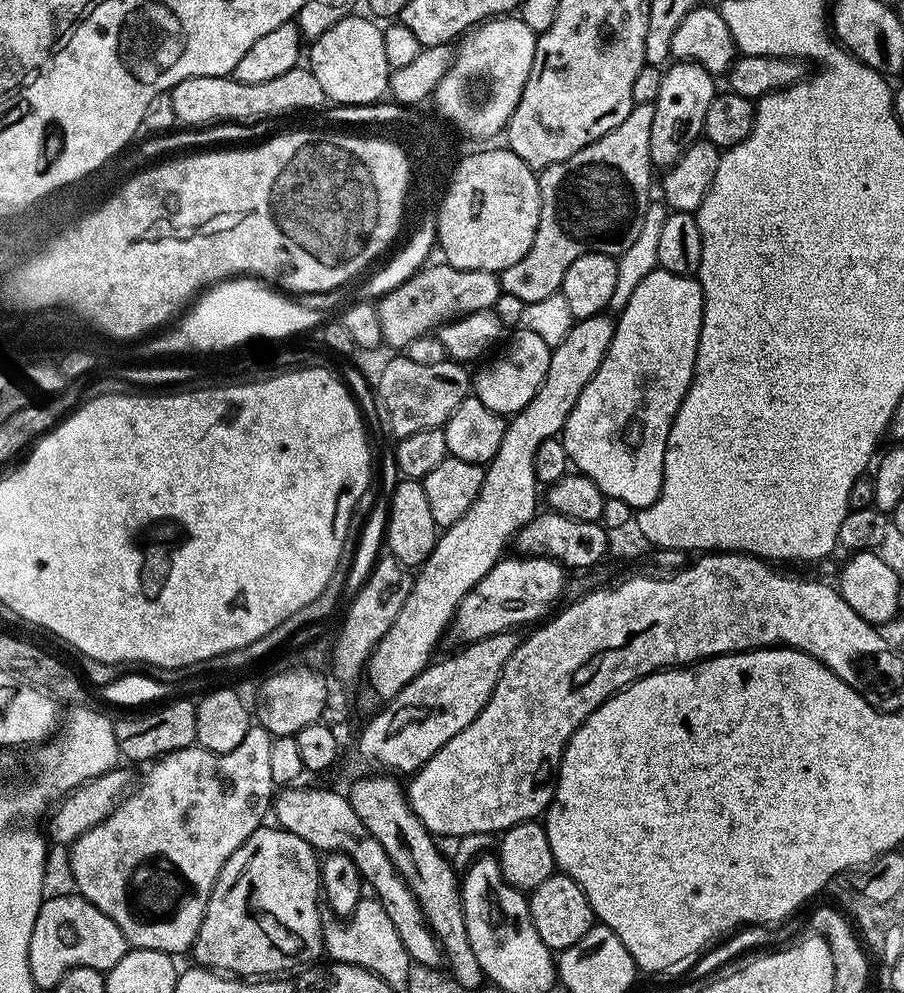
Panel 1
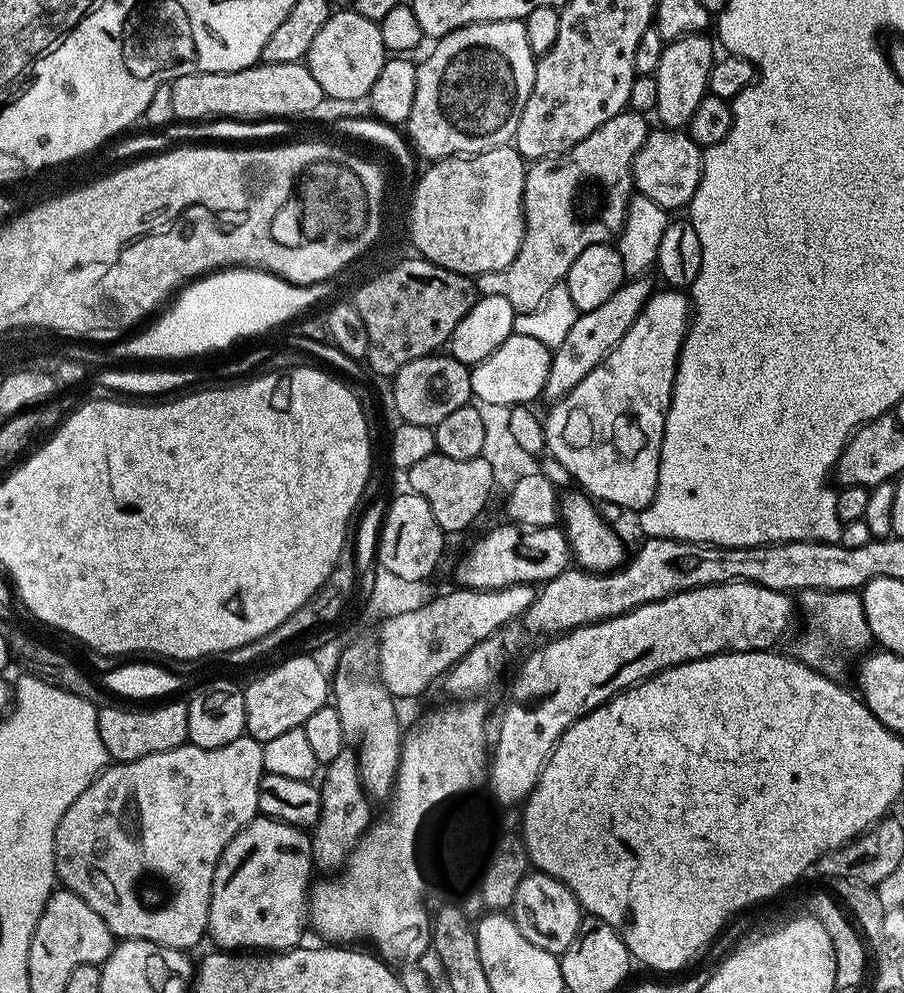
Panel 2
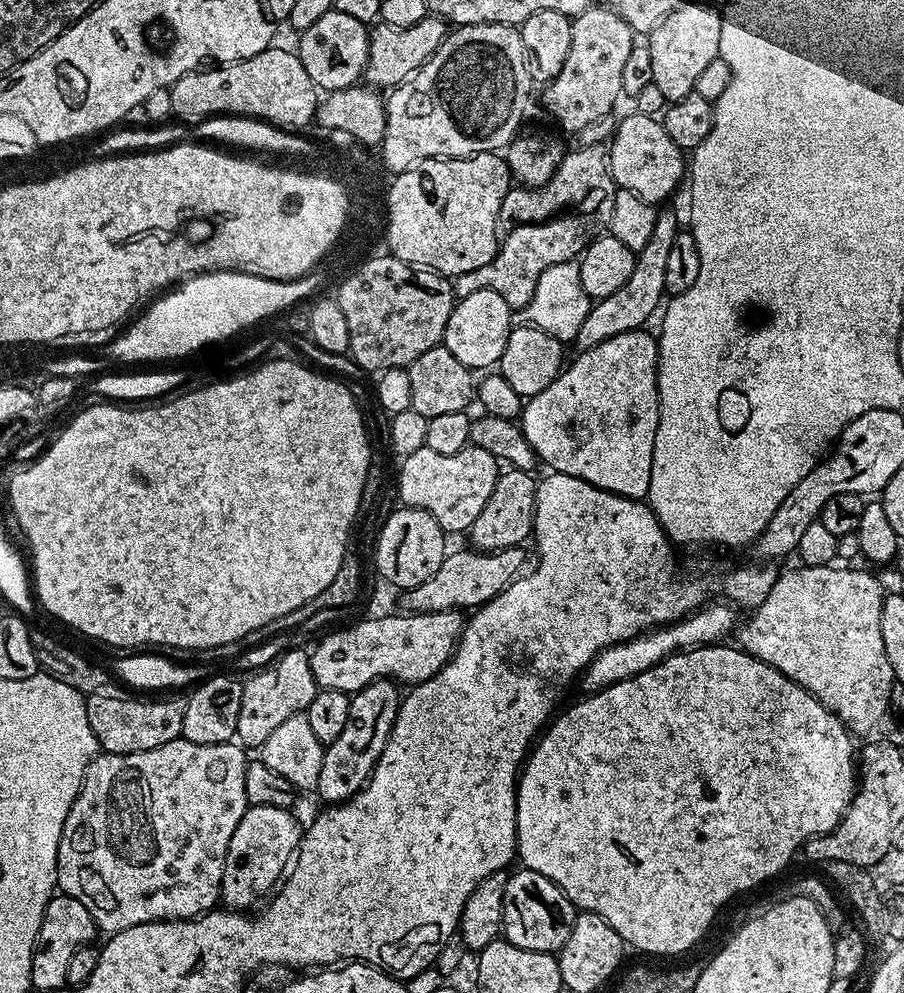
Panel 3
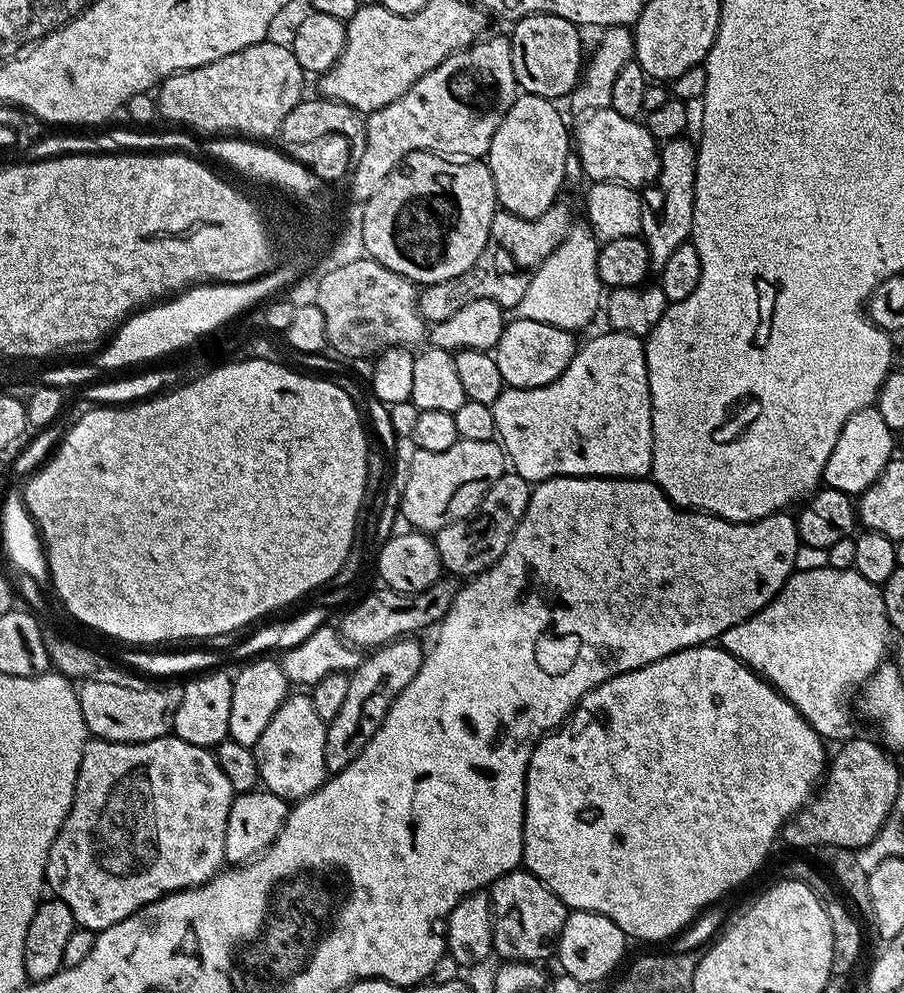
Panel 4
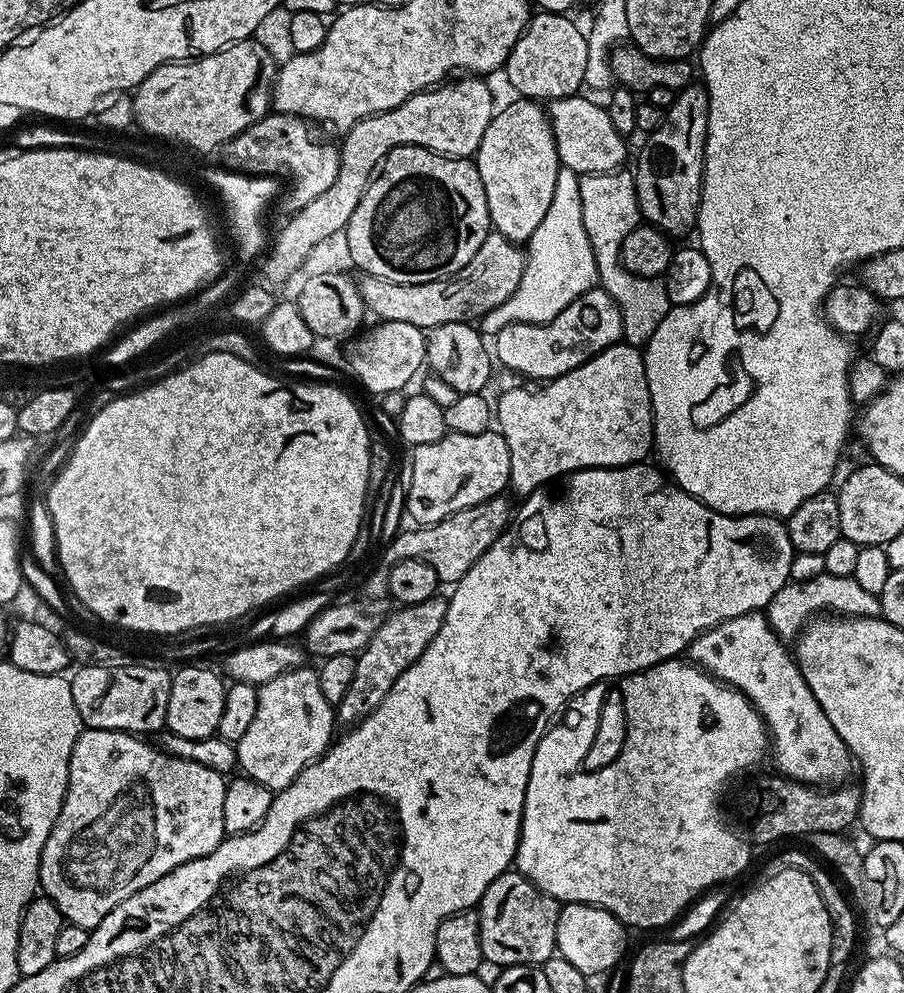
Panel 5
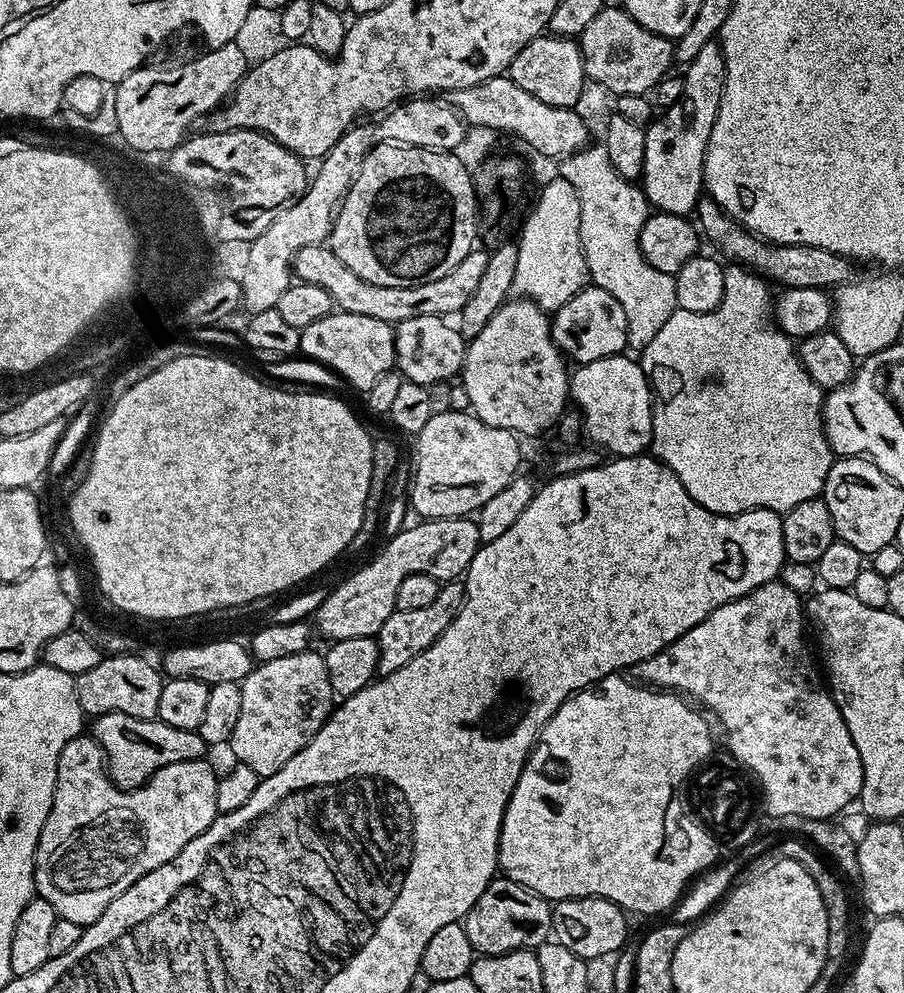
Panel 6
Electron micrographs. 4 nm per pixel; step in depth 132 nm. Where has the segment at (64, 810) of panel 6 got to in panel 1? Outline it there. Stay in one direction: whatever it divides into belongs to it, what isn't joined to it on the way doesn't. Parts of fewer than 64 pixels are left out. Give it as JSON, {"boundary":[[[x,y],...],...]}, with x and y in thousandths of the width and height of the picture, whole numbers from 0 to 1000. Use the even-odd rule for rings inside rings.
{"boundary":[[[280,731],[268,743],[268,751],[250,759],[213,751],[176,762],[156,783],[155,791],[153,785],[118,824],[95,836],[74,855],[83,897],[108,912],[139,941],[146,955],[187,961],[211,956],[246,872],[293,829],[292,821],[298,821],[303,805],[299,783],[302,744],[293,733]]]}

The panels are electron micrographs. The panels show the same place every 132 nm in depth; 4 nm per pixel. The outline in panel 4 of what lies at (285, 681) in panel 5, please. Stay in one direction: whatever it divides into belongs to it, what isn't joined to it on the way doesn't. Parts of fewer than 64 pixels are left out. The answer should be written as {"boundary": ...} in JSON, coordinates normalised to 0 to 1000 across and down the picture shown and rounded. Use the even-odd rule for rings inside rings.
{"boundary":[[[320,699],[312,711],[308,711],[303,723],[299,723],[294,735],[290,735],[290,743],[285,743],[281,754],[288,790],[320,808],[347,800],[365,780],[361,771],[362,738],[363,730],[352,723],[344,700]]]}

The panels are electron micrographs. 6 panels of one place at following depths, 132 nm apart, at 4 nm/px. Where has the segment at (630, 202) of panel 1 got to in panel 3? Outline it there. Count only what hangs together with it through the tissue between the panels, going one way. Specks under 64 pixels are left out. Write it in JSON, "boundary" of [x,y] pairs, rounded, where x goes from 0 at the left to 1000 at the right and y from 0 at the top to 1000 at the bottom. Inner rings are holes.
{"boundary":[[[659,145],[625,155],[606,185],[563,188],[553,208],[551,230],[555,241],[548,260],[538,264],[538,268],[529,268],[529,272],[503,279],[501,299],[510,302],[524,296],[524,292],[546,292],[546,296],[560,300],[563,310],[577,312],[591,300],[591,288],[595,288],[595,280],[608,268],[637,262],[653,242],[673,234],[683,192],[669,150]]]}

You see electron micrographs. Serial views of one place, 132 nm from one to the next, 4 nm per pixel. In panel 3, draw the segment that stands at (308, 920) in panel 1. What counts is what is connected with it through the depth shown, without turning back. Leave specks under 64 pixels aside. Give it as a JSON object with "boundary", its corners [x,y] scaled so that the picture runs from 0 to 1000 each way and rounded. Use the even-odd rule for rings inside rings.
{"boundary":[[[277,812],[270,817],[263,836],[259,836],[259,844],[254,844],[254,856],[250,856],[250,872],[243,889],[244,907],[253,915],[282,915],[311,889],[332,853],[334,830],[327,827],[325,819],[308,812]]]}

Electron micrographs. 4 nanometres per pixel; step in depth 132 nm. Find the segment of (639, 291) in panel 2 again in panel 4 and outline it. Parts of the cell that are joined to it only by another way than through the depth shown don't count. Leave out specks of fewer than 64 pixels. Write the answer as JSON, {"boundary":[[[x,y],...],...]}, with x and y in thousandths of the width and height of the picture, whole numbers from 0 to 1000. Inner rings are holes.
{"boundary":[[[761,139],[738,142],[730,149],[730,170],[723,187],[717,187],[710,193],[710,228],[708,238],[719,256],[721,270],[729,272],[737,268],[741,256],[750,248],[762,245],[768,220],[768,179],[770,178],[771,146]]]}

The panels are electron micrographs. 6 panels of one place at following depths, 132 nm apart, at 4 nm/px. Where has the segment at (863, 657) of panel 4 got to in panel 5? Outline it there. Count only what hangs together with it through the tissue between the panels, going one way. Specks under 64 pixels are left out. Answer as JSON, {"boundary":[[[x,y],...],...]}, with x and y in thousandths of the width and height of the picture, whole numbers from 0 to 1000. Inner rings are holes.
{"boundary":[[[905,576],[905,579],[894,584],[876,584],[867,588],[865,594],[856,598],[847,613],[854,632],[865,642],[879,641],[892,625],[913,616],[935,620],[973,620],[973,604],[950,590],[942,580]]]}

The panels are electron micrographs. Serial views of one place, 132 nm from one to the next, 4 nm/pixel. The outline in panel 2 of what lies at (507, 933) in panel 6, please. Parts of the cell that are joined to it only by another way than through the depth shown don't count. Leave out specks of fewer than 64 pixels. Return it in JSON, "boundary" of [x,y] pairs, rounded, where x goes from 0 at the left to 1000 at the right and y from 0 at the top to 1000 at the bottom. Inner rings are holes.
{"boundary":[[[596,876],[585,877],[573,890],[573,900],[569,900],[564,921],[585,949],[591,949],[595,957],[604,957],[616,965],[623,963],[631,949],[635,949],[647,923],[636,900],[619,886]]]}

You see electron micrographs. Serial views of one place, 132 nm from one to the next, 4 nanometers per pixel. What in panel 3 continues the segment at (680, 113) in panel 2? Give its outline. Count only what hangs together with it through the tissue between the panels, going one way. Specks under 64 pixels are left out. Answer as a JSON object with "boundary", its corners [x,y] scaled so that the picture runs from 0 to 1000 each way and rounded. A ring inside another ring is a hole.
{"boundary":[[[757,2],[753,3],[750,10],[746,10],[746,14],[741,14],[741,18],[737,18],[737,22],[732,22],[732,26],[728,26],[722,32],[716,33],[715,43],[719,50],[719,63],[723,69],[721,85],[728,87],[728,91],[732,91],[735,102],[742,103],[750,99],[759,99],[759,95],[770,91],[770,84],[777,70],[784,62],[790,62],[790,58],[796,54],[800,25],[799,16],[795,16],[785,5]]]}

